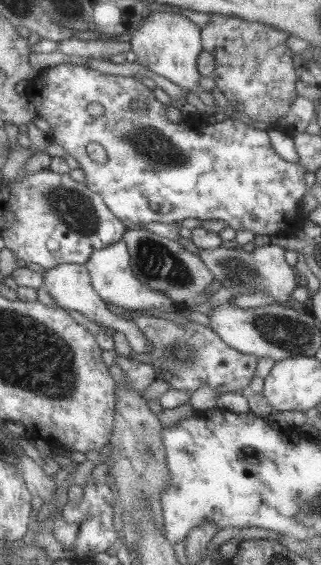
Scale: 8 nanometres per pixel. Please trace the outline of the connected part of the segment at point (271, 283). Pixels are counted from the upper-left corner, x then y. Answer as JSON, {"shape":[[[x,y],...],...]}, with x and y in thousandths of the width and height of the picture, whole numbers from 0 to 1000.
{"shape":[[[860,432],[794,435],[779,446],[763,446],[748,437],[720,441],[679,437],[667,442],[617,441],[617,453],[636,471],[654,480],[667,496],[688,499],[688,506],[720,517],[723,526],[735,520],[832,520],[860,538],[913,538],[903,520],[925,506],[916,501],[916,474],[885,462],[888,441]]]}

